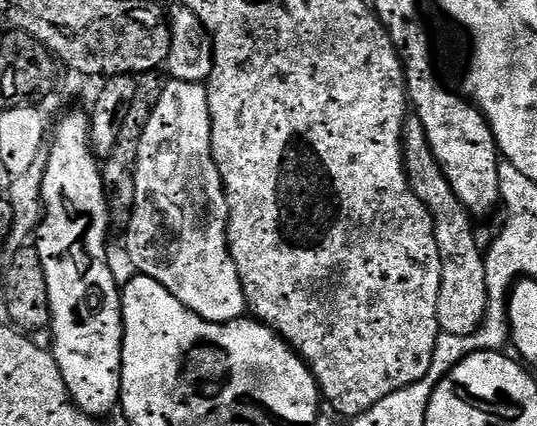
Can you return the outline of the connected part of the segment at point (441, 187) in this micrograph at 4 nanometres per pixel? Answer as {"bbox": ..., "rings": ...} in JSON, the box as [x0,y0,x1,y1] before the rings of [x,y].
{"bbox":[401,116,489,336],"rings":[[[416,116],[406,117],[401,141],[405,155],[405,173],[409,175],[409,187],[429,210],[435,240],[439,244],[441,287],[439,288],[437,325],[442,334],[467,336],[479,329],[481,323],[485,321],[489,299],[485,254],[482,247],[481,250],[477,247],[477,238],[473,235],[474,219],[459,200],[459,196],[455,196],[447,176],[443,176],[441,166],[431,152],[427,132]]]}

